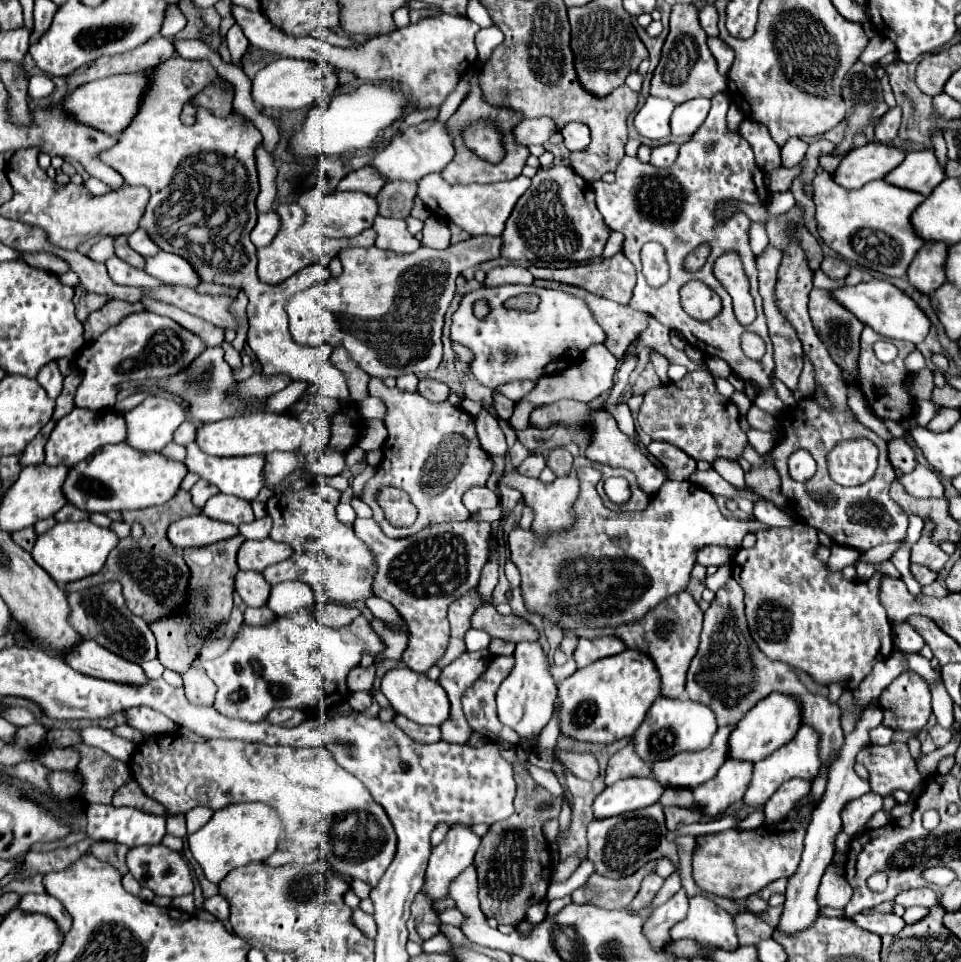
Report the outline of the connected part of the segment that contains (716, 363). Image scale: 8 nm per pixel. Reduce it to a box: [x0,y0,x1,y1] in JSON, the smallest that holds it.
[705,356,732,379]

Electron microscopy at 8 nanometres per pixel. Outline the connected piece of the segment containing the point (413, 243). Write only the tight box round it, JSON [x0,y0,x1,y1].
[372,215,420,253]

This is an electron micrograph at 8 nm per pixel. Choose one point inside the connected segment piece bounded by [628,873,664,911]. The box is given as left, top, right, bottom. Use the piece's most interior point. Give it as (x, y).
(650, 885)

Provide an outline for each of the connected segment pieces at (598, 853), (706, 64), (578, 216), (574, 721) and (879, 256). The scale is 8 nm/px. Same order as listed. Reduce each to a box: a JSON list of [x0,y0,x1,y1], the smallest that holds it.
[[588,803,678,879],[650,5,726,105],[502,165,608,267],[558,651,660,743],[814,173,924,277]]

